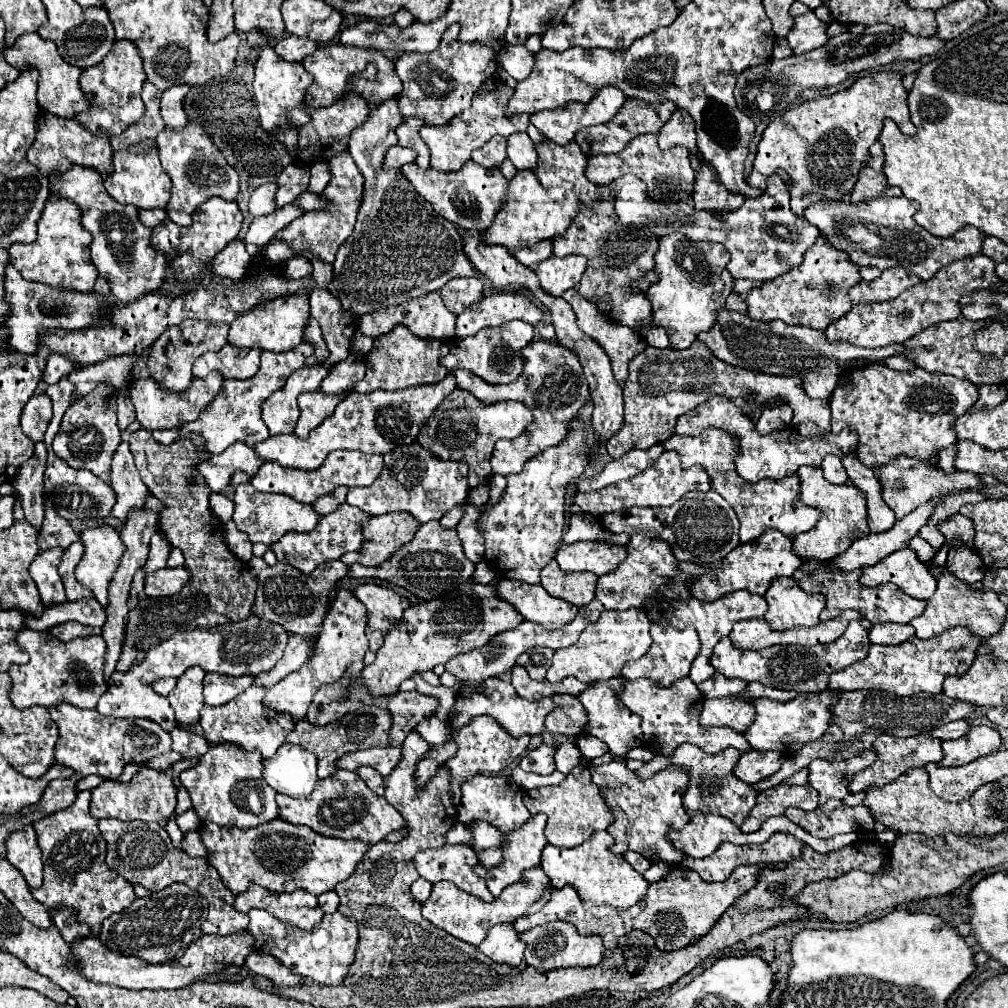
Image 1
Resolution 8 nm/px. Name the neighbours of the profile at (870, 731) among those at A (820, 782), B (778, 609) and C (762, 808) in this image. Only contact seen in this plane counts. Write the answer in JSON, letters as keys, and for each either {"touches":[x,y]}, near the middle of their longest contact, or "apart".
{"A":{"touches":[839,760]},"B":"apart","C":{"touches":[772,787]}}

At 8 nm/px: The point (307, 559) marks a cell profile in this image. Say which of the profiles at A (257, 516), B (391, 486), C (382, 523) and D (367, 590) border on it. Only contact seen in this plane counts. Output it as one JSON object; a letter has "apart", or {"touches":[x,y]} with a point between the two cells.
{"A":{"touches":[296,531]},"B":{"touches":[358,508]},"C":{"touches":[362,539]},"D":"apart"}

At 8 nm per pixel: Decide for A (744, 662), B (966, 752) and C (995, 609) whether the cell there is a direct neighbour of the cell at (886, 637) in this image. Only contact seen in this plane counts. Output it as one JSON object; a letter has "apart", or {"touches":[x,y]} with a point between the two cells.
{"A":{"touches":[868,635]},"B":"apart","C":{"touches":[913,627]}}

